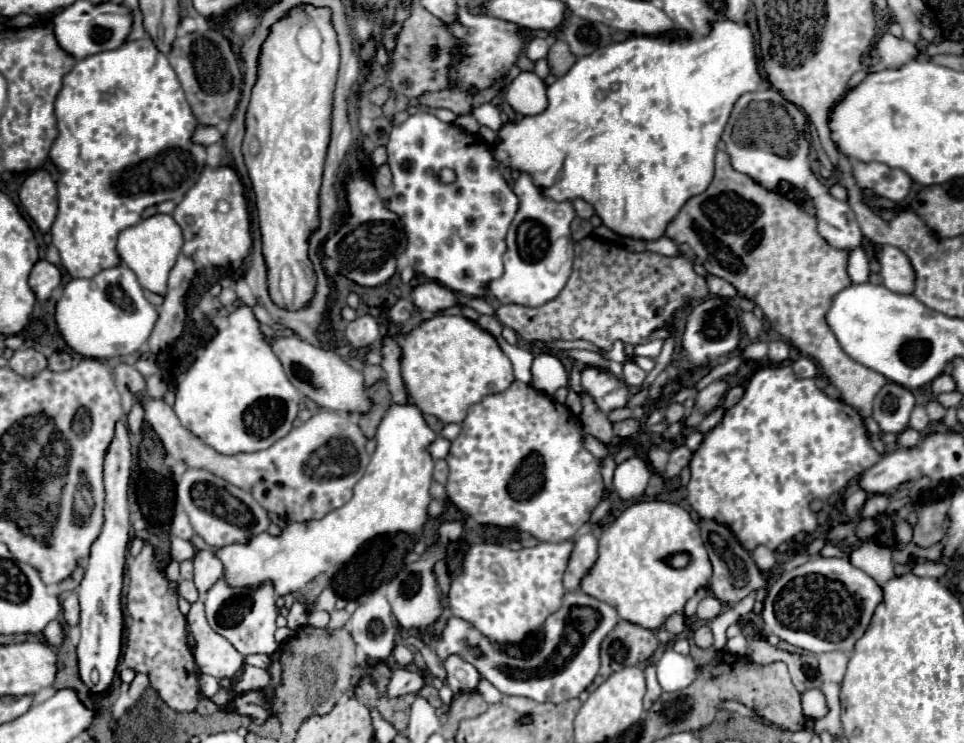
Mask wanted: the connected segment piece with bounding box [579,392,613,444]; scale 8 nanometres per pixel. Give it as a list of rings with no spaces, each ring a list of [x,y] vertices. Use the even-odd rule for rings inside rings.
[[[581,392],[579,398],[583,402],[583,412],[581,412],[583,432],[599,438],[605,444],[611,444],[611,440],[613,440],[613,424],[609,422],[607,414],[597,410],[597,404],[593,402],[593,398],[589,398],[589,394]]]

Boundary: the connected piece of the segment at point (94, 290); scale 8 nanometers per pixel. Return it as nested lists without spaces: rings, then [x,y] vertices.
[[[125,264],[101,270],[89,280],[69,280],[55,306],[55,322],[69,348],[97,360],[137,352],[147,342],[155,320],[155,308],[145,300],[143,288]]]

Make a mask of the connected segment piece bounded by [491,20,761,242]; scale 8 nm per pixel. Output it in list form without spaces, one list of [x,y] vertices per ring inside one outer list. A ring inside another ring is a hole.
[[[721,20],[713,24],[711,34],[705,40],[693,40],[693,38],[683,38],[683,40],[669,40],[667,36],[631,36],[625,42],[605,46],[601,50],[595,50],[589,56],[579,58],[571,72],[565,76],[557,78],[549,88],[547,88],[547,98],[549,106],[543,114],[537,116],[523,116],[519,122],[505,122],[499,130],[499,142],[493,144],[493,158],[505,168],[527,172],[533,178],[533,184],[541,188],[541,192],[555,202],[563,200],[575,200],[583,198],[589,202],[597,216],[603,220],[607,228],[621,236],[637,238],[637,240],[657,240],[665,234],[665,226],[677,216],[677,210],[691,198],[701,194],[701,190],[707,190],[709,182],[713,180],[713,162],[715,162],[715,152],[717,152],[717,142],[721,140],[721,132],[727,124],[727,118],[733,110],[735,100],[745,94],[745,92],[755,92],[761,84],[759,68],[757,68],[757,54],[755,54],[755,44],[751,38],[751,30],[745,24],[737,24],[731,20]]]

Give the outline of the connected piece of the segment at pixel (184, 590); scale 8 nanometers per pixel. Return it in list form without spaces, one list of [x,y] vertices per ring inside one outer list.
[[[181,580],[181,582],[179,582],[179,594],[181,594],[189,604],[197,602],[197,598],[199,598],[199,594],[197,594],[197,590],[195,590],[195,586],[193,586],[191,580]]]

